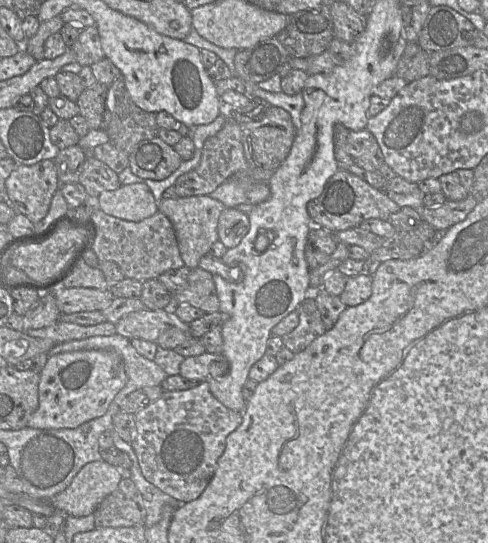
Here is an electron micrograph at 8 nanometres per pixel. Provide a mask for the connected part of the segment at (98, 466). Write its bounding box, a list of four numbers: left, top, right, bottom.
[45,459,121,516]

